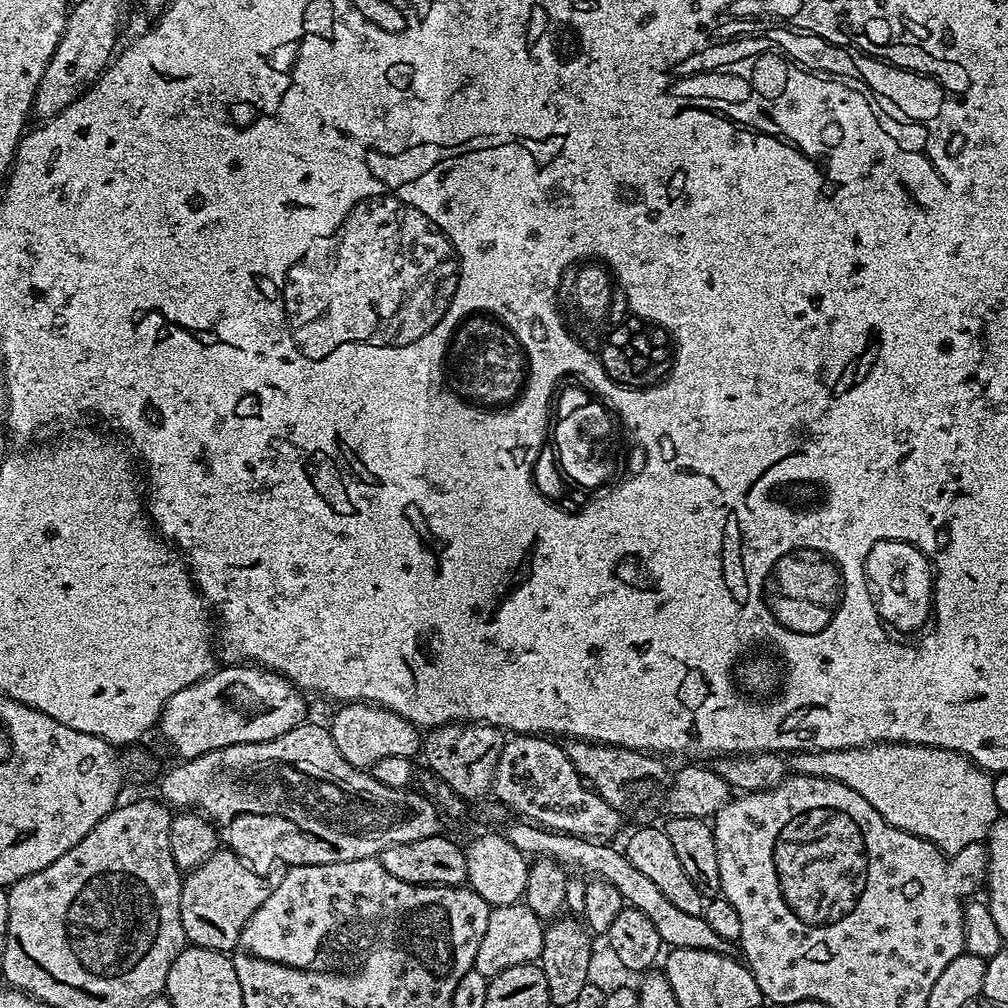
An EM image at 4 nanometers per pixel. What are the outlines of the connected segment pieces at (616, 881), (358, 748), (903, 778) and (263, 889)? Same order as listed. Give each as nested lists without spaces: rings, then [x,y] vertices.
[[[518,822],[506,829],[506,835],[518,850],[522,850],[529,858],[543,858],[546,860],[557,860],[563,864],[565,869],[573,870],[577,868],[580,872],[585,872],[585,877],[605,880],[610,882],[610,886],[615,886],[618,894],[622,894],[625,905],[642,910],[650,922],[654,922],[654,930],[658,930],[658,938],[661,945],[669,949],[689,948],[690,950],[710,950],[720,952],[723,956],[736,956],[737,945],[731,940],[722,938],[719,934],[714,934],[714,929],[710,927],[710,922],[706,922],[703,916],[685,914],[683,910],[678,910],[642,870],[637,870],[634,862],[630,862],[627,856],[619,847],[611,848],[611,843],[597,842],[595,839],[585,839],[582,836],[571,836],[564,832],[549,831],[533,822]]]
[[[344,702],[332,716],[330,731],[338,754],[350,762],[350,766],[370,770],[382,758],[412,758],[421,751],[422,736],[415,724],[406,718],[394,714],[394,710],[381,704],[367,702]]]
[[[867,744],[865,748],[826,750],[825,752],[793,752],[787,757],[788,767],[797,776],[825,776],[850,786],[862,794],[874,810],[890,826],[906,830],[923,840],[929,840],[935,848],[950,857],[966,846],[988,839],[988,832],[1002,813],[994,802],[994,776],[963,756],[961,752],[945,748],[931,748],[921,744]]]
[[[221,850],[210,854],[202,866],[183,877],[180,886],[180,913],[185,941],[197,948],[231,953],[254,910],[266,902],[270,891],[268,882],[233,852]]]

